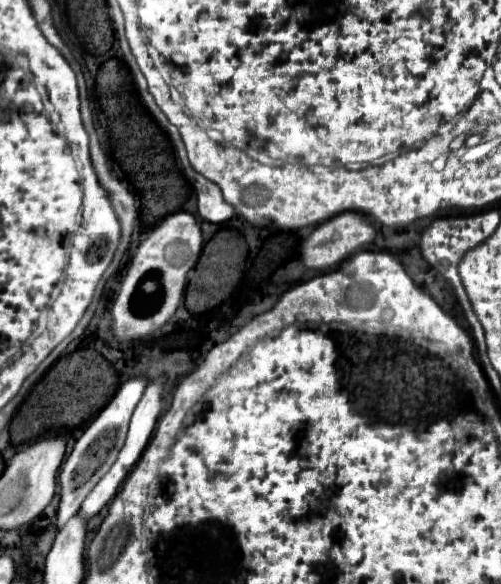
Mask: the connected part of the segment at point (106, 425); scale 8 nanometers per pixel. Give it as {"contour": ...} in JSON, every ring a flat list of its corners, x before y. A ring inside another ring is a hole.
{"contour":[[141,377,125,381,115,397,109,401,109,405,89,423,89,427,83,431,83,435,75,441,71,455,65,459,59,471,59,489,61,489,61,499,59,499,59,509,57,509,57,519,55,527,57,531,79,511,83,499,91,493,91,489,99,483,99,479,111,469,111,463,115,463,119,447,123,447,123,439,127,437,129,429,129,419,133,415,135,405,139,403,147,383]]}

